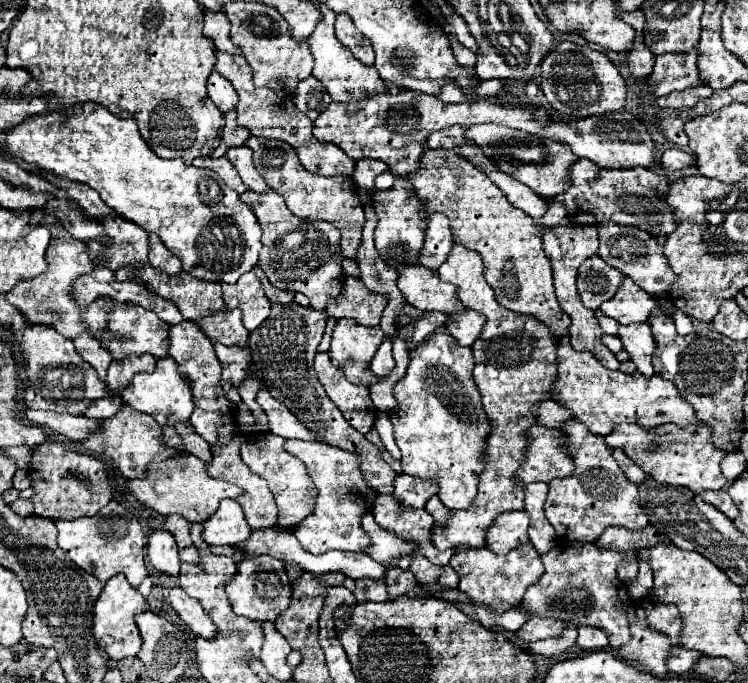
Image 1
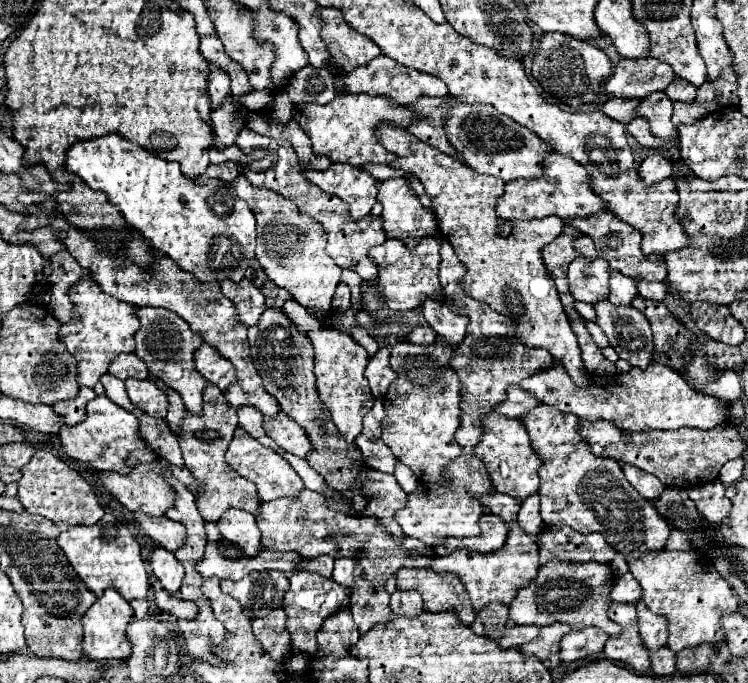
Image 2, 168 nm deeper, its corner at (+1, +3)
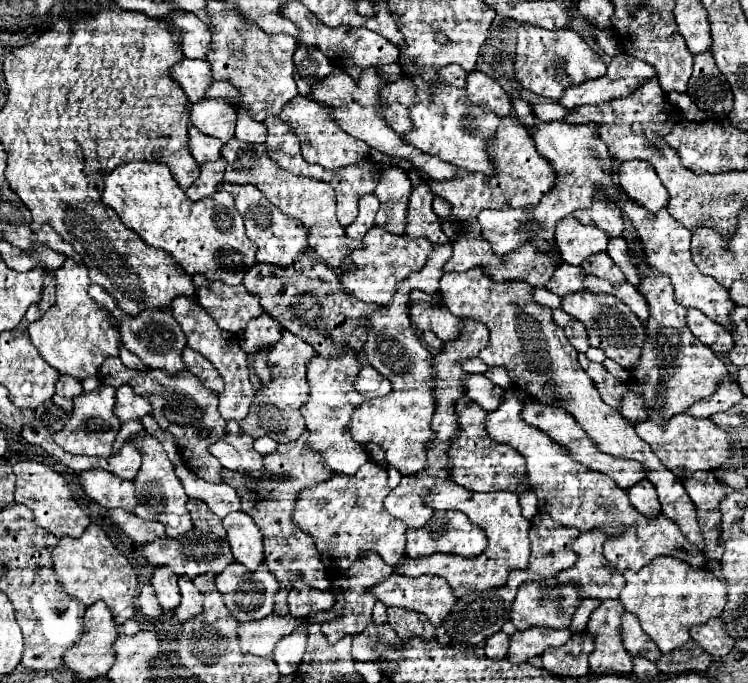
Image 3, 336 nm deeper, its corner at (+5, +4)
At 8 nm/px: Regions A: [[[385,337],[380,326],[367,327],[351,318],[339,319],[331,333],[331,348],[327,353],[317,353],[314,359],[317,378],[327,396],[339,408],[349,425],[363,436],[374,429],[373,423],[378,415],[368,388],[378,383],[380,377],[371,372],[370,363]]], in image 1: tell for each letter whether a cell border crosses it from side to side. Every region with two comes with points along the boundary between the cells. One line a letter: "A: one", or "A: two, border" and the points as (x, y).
A: two, border (328, 352), (327, 354), (331, 362), (350, 382), (368, 387)

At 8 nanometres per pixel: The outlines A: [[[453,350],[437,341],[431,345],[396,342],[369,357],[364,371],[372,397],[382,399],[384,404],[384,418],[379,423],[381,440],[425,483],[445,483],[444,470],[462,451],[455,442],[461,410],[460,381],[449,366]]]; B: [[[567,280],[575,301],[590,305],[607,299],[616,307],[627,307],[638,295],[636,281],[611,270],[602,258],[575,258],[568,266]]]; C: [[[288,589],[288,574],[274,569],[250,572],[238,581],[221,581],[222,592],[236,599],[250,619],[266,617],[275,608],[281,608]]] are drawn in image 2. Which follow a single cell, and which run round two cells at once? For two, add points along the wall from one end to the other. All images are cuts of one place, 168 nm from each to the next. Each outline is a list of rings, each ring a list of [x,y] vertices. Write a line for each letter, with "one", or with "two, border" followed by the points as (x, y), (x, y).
A: two, border (391, 346), (388, 362), (395, 374), (395, 380), (387, 388), (383, 399)
B: two, border (610, 269), (608, 284), (607, 298)
C: one

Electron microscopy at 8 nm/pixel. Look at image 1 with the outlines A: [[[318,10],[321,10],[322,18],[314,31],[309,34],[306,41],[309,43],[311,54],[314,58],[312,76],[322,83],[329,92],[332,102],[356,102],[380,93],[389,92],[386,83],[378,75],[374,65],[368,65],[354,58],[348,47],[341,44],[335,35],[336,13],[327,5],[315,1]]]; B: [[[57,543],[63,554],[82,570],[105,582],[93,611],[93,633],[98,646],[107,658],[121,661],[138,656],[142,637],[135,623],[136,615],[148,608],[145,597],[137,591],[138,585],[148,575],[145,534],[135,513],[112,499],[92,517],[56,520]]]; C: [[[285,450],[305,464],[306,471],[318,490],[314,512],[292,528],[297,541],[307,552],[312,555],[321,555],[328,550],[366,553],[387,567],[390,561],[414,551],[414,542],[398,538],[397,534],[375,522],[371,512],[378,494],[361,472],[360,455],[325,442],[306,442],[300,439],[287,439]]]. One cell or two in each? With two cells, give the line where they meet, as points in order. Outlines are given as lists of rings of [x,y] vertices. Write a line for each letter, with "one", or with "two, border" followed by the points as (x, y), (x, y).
A: one
B: two, border (105, 582), (115, 573), (122, 573), (136, 588)
C: two, border (370, 513), (367, 511), (361, 517), (361, 526), (370, 539), (366, 552)

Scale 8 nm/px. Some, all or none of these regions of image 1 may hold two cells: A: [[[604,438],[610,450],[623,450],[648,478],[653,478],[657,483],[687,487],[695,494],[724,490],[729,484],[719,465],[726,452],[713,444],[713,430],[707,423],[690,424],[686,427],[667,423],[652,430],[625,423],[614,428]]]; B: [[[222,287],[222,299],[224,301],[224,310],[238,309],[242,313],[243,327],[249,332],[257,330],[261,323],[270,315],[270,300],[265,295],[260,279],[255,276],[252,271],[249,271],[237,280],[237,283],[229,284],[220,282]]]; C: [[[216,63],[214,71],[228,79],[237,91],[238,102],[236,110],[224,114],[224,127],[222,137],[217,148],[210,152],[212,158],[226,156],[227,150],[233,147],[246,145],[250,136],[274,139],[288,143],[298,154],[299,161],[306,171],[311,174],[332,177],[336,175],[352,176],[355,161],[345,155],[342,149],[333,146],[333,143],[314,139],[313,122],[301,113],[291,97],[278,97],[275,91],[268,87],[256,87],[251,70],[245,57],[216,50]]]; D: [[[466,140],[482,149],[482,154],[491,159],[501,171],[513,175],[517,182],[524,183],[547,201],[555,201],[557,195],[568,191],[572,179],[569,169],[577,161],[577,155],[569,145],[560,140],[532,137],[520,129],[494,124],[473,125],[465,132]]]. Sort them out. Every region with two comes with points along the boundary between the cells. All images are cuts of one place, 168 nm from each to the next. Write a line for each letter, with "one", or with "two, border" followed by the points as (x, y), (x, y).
A: one
B: one
C: two, border (236, 110), (235, 120), (241, 126), (244, 126), (251, 135)
D: one

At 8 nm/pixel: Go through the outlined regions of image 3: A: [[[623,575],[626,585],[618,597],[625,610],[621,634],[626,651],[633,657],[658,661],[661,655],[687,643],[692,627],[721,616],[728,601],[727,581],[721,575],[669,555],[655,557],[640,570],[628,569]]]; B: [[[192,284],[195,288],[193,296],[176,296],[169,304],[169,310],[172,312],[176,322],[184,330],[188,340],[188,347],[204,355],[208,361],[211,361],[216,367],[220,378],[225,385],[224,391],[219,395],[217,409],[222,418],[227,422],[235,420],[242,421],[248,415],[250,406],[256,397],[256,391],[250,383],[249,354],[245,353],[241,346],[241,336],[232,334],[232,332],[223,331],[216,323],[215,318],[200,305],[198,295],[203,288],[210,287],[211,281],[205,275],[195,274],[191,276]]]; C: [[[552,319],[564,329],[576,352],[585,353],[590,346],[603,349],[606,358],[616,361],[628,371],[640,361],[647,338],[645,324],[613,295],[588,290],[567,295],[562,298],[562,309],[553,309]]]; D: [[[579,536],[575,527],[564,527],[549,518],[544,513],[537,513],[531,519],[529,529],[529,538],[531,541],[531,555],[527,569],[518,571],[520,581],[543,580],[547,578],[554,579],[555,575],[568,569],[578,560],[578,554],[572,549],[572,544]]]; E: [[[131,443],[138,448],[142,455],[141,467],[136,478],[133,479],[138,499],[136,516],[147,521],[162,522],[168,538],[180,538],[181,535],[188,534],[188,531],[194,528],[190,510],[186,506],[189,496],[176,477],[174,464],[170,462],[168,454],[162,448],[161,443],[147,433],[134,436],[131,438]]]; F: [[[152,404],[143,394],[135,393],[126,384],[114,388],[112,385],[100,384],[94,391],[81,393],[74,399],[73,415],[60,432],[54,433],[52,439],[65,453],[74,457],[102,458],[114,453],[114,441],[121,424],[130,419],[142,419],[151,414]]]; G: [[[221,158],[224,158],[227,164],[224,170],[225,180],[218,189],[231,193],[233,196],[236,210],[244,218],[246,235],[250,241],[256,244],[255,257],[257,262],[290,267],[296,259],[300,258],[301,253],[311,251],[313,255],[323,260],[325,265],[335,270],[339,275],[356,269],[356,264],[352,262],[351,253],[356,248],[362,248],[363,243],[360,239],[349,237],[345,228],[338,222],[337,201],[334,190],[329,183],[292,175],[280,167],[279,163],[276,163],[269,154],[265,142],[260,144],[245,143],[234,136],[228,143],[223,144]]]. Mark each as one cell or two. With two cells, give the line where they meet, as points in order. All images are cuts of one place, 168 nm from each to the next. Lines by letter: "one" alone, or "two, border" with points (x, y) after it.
A: two, border (625, 612), (628, 611), (637, 616), (641, 628), (663, 653)
B: one
C: two, border (561, 309), (572, 314), (584, 326), (587, 331), (588, 342), (591, 345)
D: one
E: one
F: two, border (116, 388), (114, 393), (114, 412), (121, 423)
G: two, border (224, 180), (255, 184), (283, 212), (294, 216), (308, 228), (311, 250)

